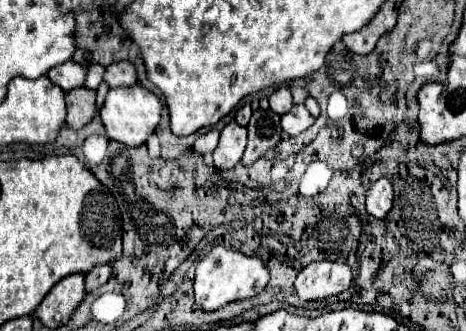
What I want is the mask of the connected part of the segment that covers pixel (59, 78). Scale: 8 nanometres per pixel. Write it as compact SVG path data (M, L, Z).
M71 60L71 62L65 62L61 66L51 68L47 72L47 76L49 76L51 82L55 82L57 86L61 86L67 92L67 90L73 90L73 88L83 86L85 76L87 76L87 68Z

